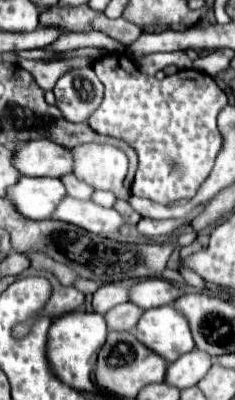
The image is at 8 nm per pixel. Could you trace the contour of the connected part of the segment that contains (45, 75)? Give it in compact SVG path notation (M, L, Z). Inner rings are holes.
M73 57L73 59L59 59L59 61L35 61L35 59L21 59L19 65L27 69L37 85L41 85L43 91L51 91L61 75L67 73L67 69L79 69L79 67L91 67L93 59L89 57Z

